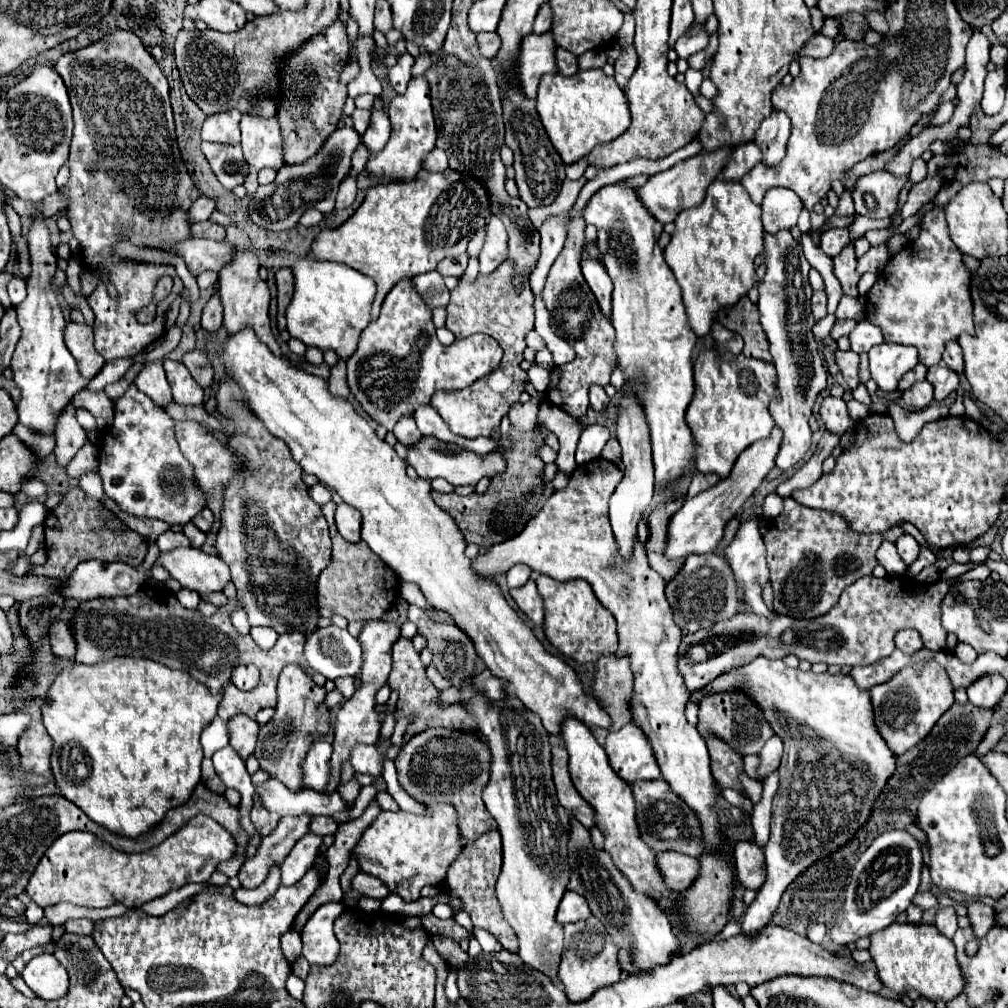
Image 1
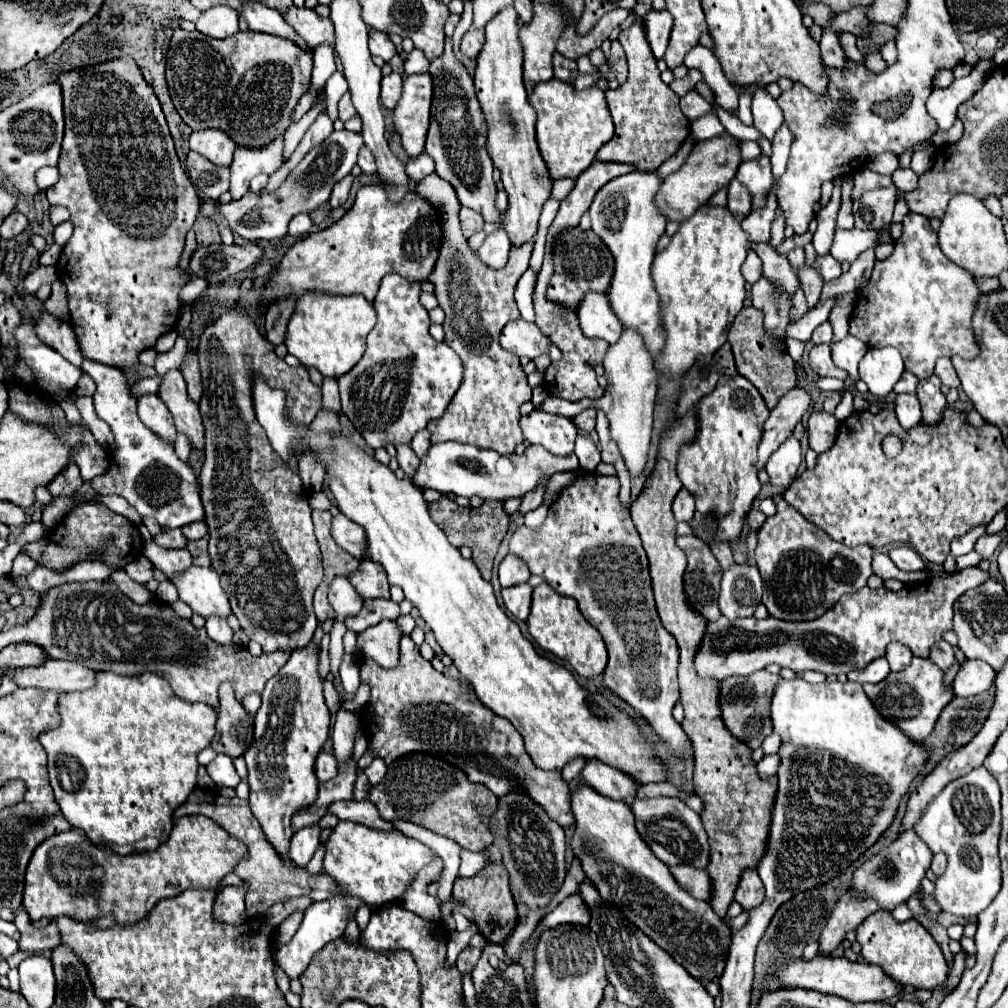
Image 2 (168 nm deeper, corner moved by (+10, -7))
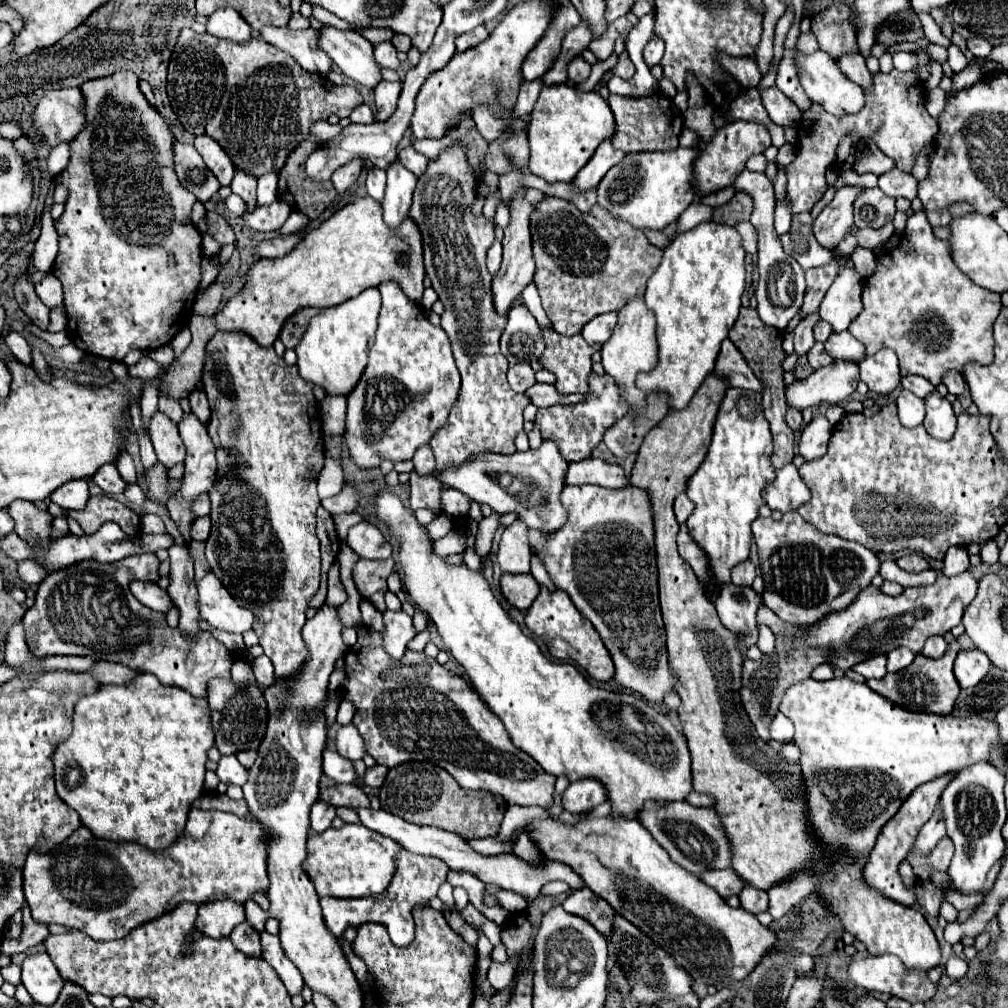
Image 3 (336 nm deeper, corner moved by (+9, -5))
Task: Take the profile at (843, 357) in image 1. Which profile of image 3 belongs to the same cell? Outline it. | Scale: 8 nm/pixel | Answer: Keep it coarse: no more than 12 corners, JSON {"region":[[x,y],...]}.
{"region":[[822,343],[808,351],[812,369],[832,365],[832,357]]}

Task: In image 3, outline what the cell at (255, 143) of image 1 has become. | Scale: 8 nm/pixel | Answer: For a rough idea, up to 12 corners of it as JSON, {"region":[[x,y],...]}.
{"region":[[236,171],[232,193],[240,195],[246,211],[256,207],[256,179]]}

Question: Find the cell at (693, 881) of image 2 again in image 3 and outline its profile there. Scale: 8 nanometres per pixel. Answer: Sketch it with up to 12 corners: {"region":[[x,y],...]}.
{"region":[[732,869],[700,875],[720,897],[738,895],[746,885]]}

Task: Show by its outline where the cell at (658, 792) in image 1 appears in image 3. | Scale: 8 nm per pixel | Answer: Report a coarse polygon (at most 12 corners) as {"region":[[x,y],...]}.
{"region":[[648,803],[640,823],[694,875],[728,869],[716,809]]}

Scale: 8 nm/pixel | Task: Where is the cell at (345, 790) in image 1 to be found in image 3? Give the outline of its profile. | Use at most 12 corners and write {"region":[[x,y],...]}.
{"region":[[388,767],[366,769],[364,783],[378,787],[384,783]]}

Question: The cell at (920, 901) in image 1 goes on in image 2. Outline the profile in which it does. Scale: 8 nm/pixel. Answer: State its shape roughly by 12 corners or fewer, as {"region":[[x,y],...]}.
{"region":[[973,769],[913,831],[947,855],[935,901],[977,917],[1001,889],[1001,793]]}

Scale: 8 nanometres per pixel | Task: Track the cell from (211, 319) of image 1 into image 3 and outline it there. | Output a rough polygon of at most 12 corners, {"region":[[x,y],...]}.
{"region":[[190,395],[192,413],[206,425],[210,419],[206,395]]}

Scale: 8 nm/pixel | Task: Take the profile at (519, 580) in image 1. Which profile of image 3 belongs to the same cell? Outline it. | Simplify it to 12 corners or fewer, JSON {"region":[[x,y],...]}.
{"region":[[514,521],[498,545],[502,573],[530,573],[528,529]]}

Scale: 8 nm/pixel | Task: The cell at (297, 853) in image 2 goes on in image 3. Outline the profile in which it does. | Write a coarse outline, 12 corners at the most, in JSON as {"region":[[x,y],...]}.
{"region":[[318,799],[310,827],[320,833],[332,825],[336,809]]}

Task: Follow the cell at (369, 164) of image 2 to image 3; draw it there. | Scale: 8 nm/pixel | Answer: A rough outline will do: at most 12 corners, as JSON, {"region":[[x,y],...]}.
{"region":[[370,169],[366,191],[372,199],[382,201],[386,173]]}

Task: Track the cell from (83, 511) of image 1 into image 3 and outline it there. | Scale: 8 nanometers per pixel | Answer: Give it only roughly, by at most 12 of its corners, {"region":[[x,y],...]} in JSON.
{"region":[[90,497],[84,511],[68,517],[86,533],[106,521],[128,535],[140,533],[140,517],[128,505],[108,497]]}

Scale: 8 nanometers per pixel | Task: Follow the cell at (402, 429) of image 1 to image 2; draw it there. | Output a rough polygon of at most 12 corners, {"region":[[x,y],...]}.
{"region":[[395,445],[399,467],[413,477],[419,457],[411,445]]}

